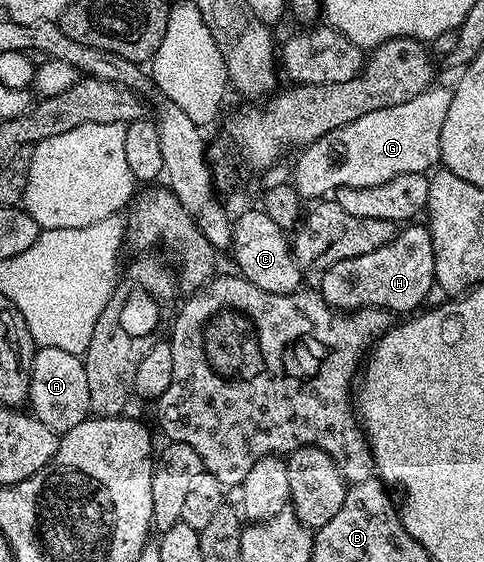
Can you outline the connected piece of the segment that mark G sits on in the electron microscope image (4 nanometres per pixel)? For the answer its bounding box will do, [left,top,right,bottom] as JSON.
[293,86,452,202]

